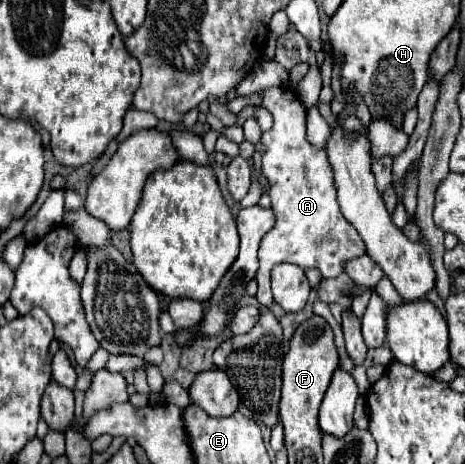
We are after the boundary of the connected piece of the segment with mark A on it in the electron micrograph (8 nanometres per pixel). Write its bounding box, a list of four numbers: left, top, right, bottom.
[255,86,365,308]

